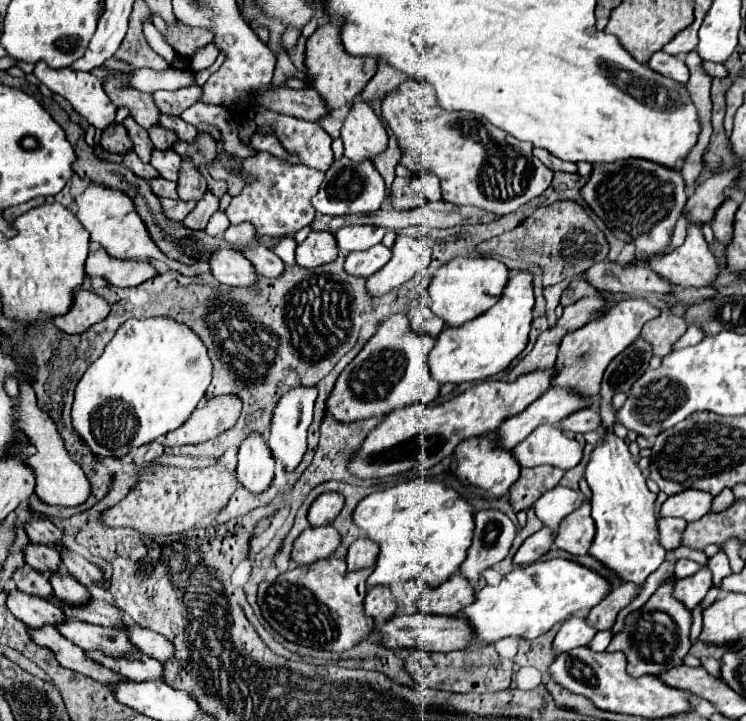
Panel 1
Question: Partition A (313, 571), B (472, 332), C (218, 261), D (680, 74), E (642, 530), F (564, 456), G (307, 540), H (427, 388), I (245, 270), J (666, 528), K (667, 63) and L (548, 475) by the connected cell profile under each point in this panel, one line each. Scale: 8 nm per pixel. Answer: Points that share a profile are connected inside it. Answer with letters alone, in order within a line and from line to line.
A
B
C I
D K
E
F
G
H
J
L

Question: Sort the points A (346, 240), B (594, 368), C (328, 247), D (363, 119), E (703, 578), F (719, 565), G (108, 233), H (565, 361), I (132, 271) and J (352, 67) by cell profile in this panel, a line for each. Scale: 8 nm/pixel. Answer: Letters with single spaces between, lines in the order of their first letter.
A
B H
C
D
E
F
G
I
J

